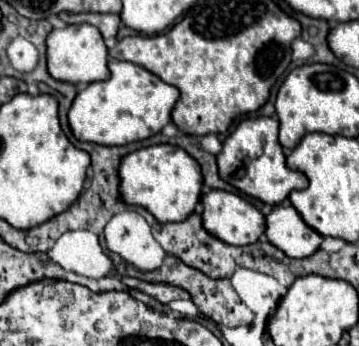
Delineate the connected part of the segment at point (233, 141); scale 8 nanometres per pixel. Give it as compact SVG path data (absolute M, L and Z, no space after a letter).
M275 117L243 119L235 127L235 131L223 141L223 149L217 155L219 177L225 183L237 187L241 193L269 205L279 205L289 197L291 191L305 189L309 181L303 173L293 171L285 165L283 147L279 145L277 133L279 133L279 121Z

